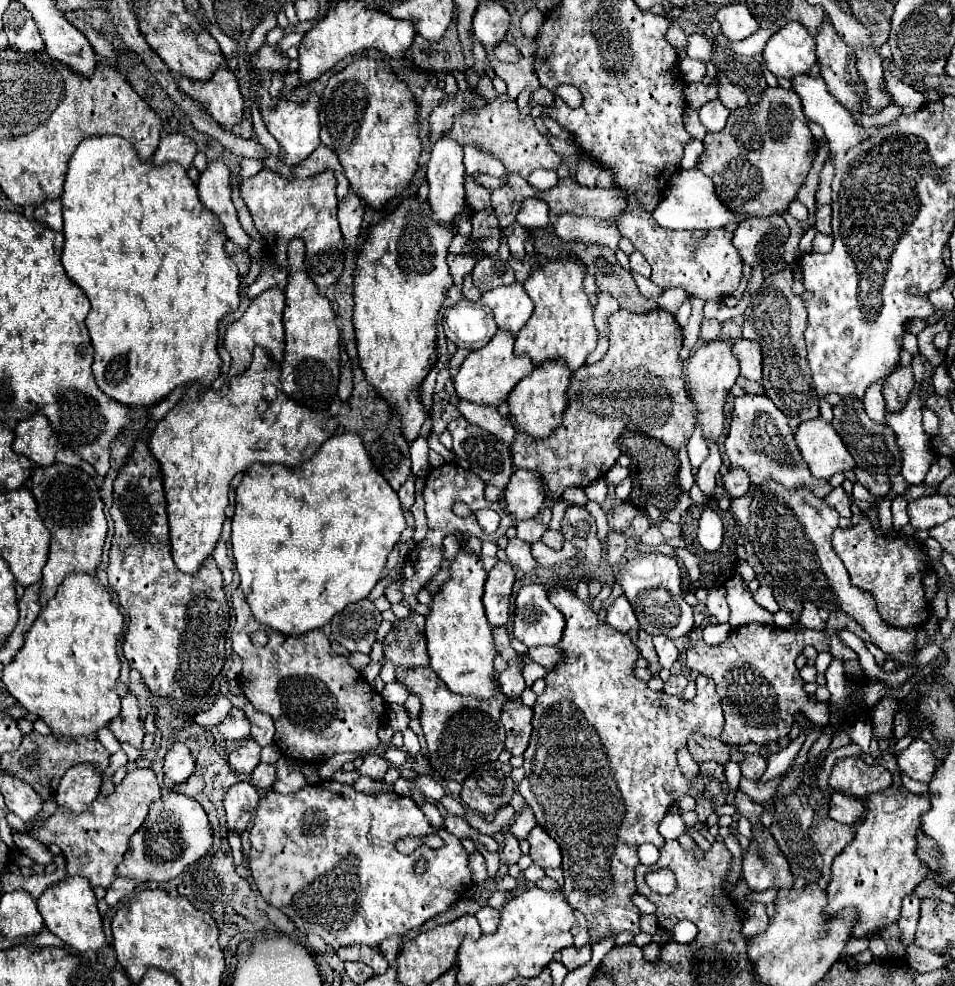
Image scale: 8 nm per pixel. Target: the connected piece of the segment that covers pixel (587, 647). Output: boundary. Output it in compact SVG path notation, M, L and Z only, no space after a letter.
M555 583L547 589L547 593L549 601L565 615L565 629L559 641L559 647L563 647L563 663L559 663L555 671L547 671L543 677L547 685L533 707L533 733L523 755L525 779L519 783L519 791L541 825L531 829L527 837L531 845L529 855L533 863L545 869L559 867L563 853L563 891L571 907L587 917L593 941L609 933L641 933L641 913L631 901L631 893L635 893L633 869L639 863L639 845L649 841L663 847L665 839L657 827L669 811L669 805L683 795L701 795L709 781L725 781L723 767L719 763L703 763L697 777L685 779L675 757L675 751L687 745L687 737L693 731L719 737L723 731L719 695L713 679L705 675L697 677L697 695L689 703L683 703L679 697L667 693L651 691L645 679L635 677L635 661L639 659L639 651L627 633L615 631L613 627L607 627L607 623L599 623L593 605L579 601L573 589Z

